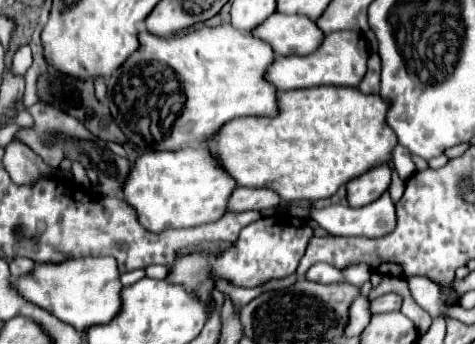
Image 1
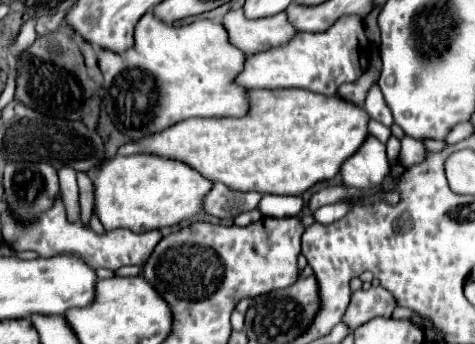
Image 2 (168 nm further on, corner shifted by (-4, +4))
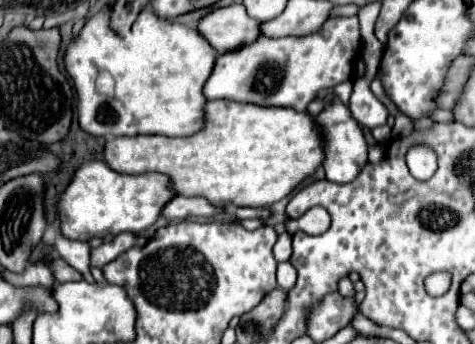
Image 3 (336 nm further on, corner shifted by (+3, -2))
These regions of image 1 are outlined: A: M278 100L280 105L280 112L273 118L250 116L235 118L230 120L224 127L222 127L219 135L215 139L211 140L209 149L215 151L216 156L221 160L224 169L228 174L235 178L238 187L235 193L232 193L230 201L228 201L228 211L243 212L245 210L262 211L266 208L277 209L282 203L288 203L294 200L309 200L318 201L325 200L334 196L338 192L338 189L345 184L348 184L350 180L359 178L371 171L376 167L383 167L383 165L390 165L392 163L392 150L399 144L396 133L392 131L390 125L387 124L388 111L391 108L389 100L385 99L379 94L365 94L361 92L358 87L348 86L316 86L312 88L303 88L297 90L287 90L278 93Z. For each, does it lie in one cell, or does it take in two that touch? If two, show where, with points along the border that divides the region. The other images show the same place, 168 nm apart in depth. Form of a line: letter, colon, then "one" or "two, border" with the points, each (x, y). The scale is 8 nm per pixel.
A: two, border (238, 187), (271, 187), (283, 202)

